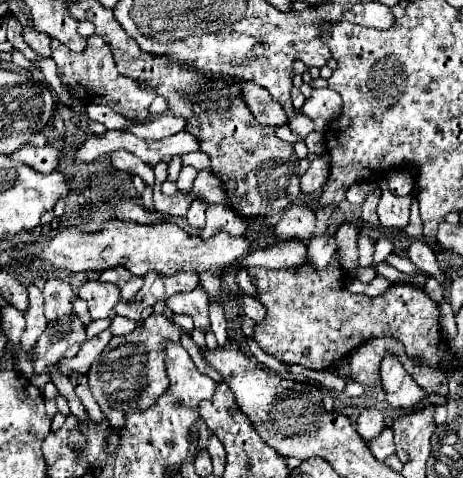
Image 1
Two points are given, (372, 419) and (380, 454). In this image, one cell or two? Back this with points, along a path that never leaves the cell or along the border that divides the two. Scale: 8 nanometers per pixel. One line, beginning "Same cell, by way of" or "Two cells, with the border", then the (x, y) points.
Two cells, with the border (367, 443), (371, 443), (372, 440), (375, 440), (376, 436), (379, 436), (386, 426)

